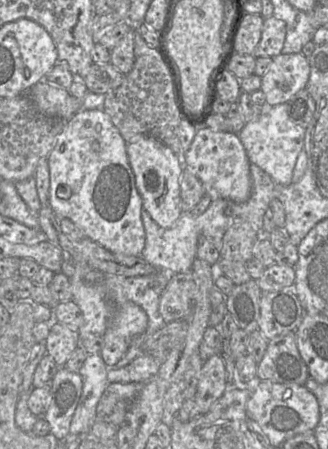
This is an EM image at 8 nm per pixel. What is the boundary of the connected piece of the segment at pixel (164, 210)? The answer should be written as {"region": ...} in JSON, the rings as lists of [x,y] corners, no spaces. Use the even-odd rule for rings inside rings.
{"region":[[[143,135],[127,143],[129,164],[135,176],[135,184],[146,210],[163,228],[172,227],[182,215],[180,177],[184,169],[182,160],[158,139]]]}

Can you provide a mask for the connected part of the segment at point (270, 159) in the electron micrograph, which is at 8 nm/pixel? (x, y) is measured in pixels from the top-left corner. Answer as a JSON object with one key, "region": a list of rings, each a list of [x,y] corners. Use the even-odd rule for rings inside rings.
{"region":[[[286,103],[272,106],[271,110],[249,121],[238,133],[250,164],[267,173],[276,183],[290,185],[298,155],[304,148],[306,128],[296,125],[289,117]]]}

